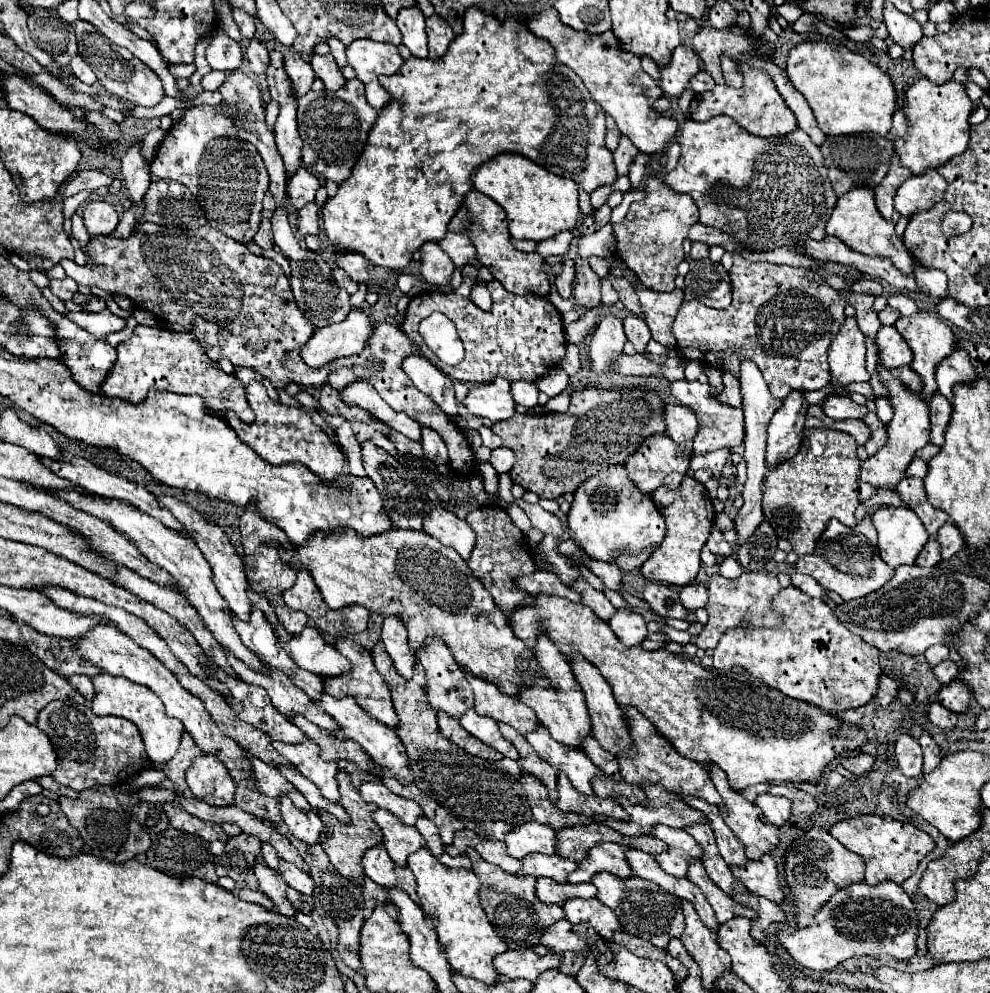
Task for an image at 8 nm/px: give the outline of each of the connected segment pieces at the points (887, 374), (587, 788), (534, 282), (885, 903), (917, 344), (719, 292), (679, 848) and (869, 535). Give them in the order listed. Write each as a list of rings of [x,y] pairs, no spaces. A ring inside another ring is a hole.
[[[881,360],[877,364],[877,374],[881,378],[881,384],[887,388],[887,398],[893,408],[893,420],[887,424],[887,436],[889,436],[887,444],[881,450],[877,450],[877,454],[869,456],[863,462],[859,478],[869,482],[871,486],[883,488],[883,486],[897,486],[897,482],[905,476],[905,468],[913,460],[915,452],[929,442],[931,426],[929,426],[929,406],[927,402],[923,402],[919,394],[911,392],[899,378],[895,378],[891,370],[883,366]]]
[[[539,722],[535,730],[525,734],[527,742],[535,748],[535,752],[545,758],[555,770],[561,770],[567,774],[571,784],[583,792],[583,794],[593,794],[591,790],[591,778],[601,774],[601,770],[587,758],[587,754],[579,748],[565,746],[557,740],[551,738],[549,730]]]
[[[471,190],[469,194],[465,194],[459,210],[455,212],[455,216],[449,222],[449,230],[451,232],[461,232],[461,234],[465,234],[473,240],[473,244],[477,248],[479,262],[483,266],[487,266],[493,272],[493,276],[509,292],[515,292],[515,294],[533,292],[533,294],[539,294],[539,296],[547,294],[547,276],[541,272],[541,256],[537,252],[527,254],[527,252],[521,252],[521,250],[513,248],[505,212],[489,196],[485,196],[477,190]],[[537,256],[539,256],[539,260],[537,260]]]
[[[865,882],[849,884],[843,890],[837,890],[833,898],[817,910],[813,924],[809,924],[803,930],[779,934],[781,946],[789,952],[795,964],[809,970],[831,970],[839,962],[853,956],[889,954],[897,960],[909,960],[917,952],[915,938],[917,938],[915,906],[909,894],[899,884],[893,882],[881,882],[877,886],[869,886]]]
[[[917,312],[913,316],[901,316],[897,322],[895,322],[895,328],[899,330],[899,334],[907,340],[909,348],[913,350],[913,364],[911,368],[923,378],[923,388],[925,388],[925,394],[927,398],[937,390],[937,382],[935,382],[935,366],[937,362],[941,362],[941,358],[949,356],[949,352],[953,350],[953,344],[955,344],[955,334],[953,330],[949,328],[949,324],[937,316],[935,312]]]
[[[691,260],[689,284],[683,288],[685,302],[701,300],[711,308],[725,308],[731,304],[731,280],[721,264],[711,260]]]
[[[653,826],[651,836],[663,840],[669,850],[661,852],[655,856],[659,866],[673,876],[685,876],[687,874],[687,862],[691,858],[701,856],[701,846],[681,828],[671,828],[671,826]]]
[[[831,520],[831,538],[821,536],[813,554],[799,556],[795,570],[815,578],[823,588],[839,594],[843,600],[853,600],[877,592],[891,580],[895,572],[879,556],[877,532],[871,520],[863,520],[855,528],[847,528],[839,520]]]

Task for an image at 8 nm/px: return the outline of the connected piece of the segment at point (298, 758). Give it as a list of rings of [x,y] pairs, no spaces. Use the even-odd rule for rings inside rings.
[[[273,738],[269,740],[273,742],[273,746],[277,746],[277,752],[281,752],[291,766],[295,766],[301,774],[305,774],[313,784],[319,786],[325,798],[329,798],[331,802],[339,802],[339,788],[335,780],[339,764],[327,764],[325,760],[321,760],[317,744],[313,744],[309,738],[299,744],[285,744]]]

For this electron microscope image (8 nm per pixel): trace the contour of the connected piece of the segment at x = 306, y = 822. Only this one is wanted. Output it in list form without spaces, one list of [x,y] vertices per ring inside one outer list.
[[[281,794],[279,802],[281,802],[283,822],[287,824],[291,834],[297,836],[299,840],[307,842],[307,844],[319,842],[319,836],[323,832],[323,822],[321,822],[319,814],[317,812],[309,812],[309,810],[303,812],[303,810],[295,808],[287,794]]]

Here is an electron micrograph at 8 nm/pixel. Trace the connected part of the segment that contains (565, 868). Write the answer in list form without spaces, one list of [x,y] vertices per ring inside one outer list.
[[[527,854],[523,860],[521,860],[521,870],[517,874],[525,876],[547,876],[547,878],[553,878],[555,882],[565,882],[569,872],[573,872],[577,868],[575,862],[567,860],[567,858],[561,858],[557,854],[553,856],[545,856],[545,854]]]

